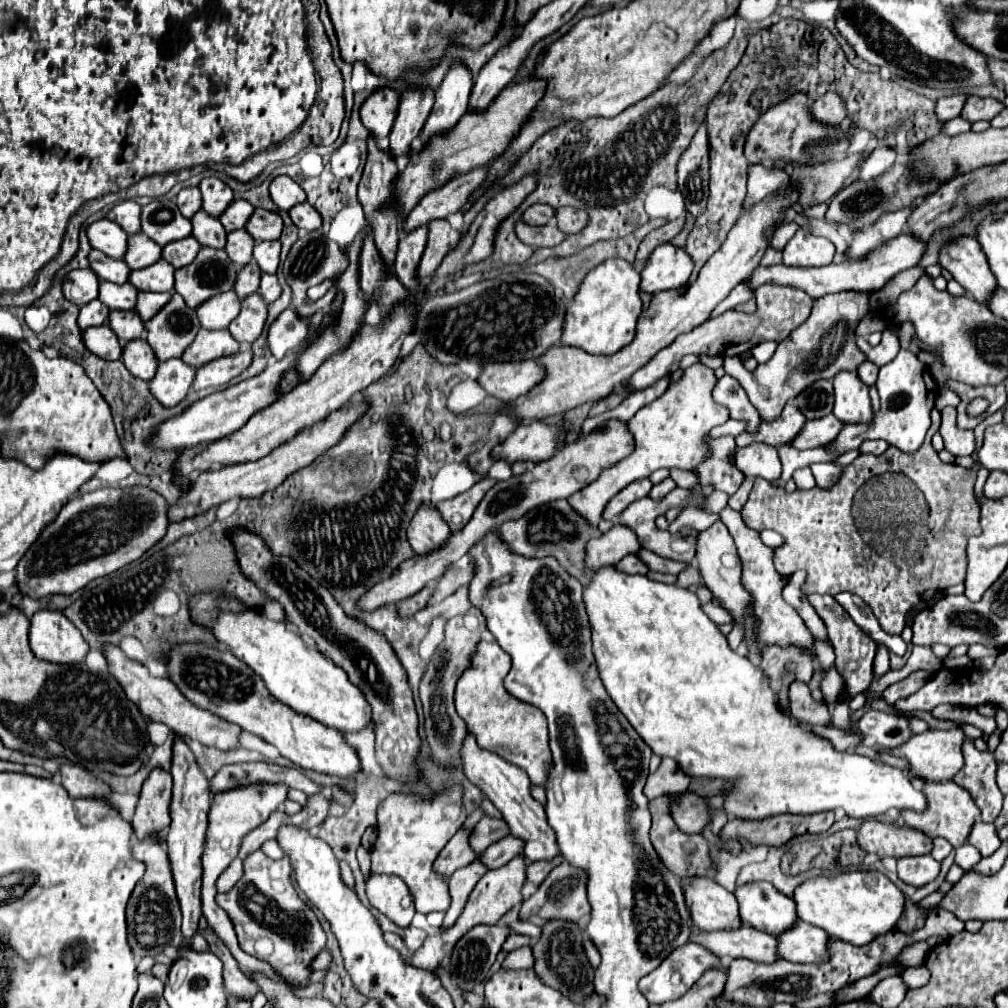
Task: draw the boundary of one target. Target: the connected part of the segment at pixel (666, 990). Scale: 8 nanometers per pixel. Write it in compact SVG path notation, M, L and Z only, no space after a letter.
M687 942L681 948L675 948L675 952L671 952L651 974L647 974L641 982L639 982L639 990L641 994L651 1002L651 1004L663 1004L669 1000L677 1000L679 996L683 996L707 970L717 968L717 970L727 970L727 966L723 964L721 958L713 956L707 948Z

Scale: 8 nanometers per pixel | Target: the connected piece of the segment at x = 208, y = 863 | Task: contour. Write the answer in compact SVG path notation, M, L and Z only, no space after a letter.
M249 784L245 788L235 788L229 792L219 792L213 796L213 804L209 810L209 824L207 824L207 834L205 834L205 854L201 856L201 864L203 864L203 888L201 888L201 902L203 902L203 914L209 920L209 926L217 932L217 936L227 944L227 948L231 950L233 958L239 962L243 974L247 970L257 970L257 972L265 972L267 976L279 978L283 980L279 974L275 974L273 970L267 970L263 966L261 960L245 954L239 944L237 944L237 936L233 930L233 924L227 916L227 912L223 908L217 906L215 902L215 880L219 878L219 874L237 858L239 848L241 848L241 840L255 830L257 826L261 826L271 812L275 812L279 808L279 804L285 802L289 788L285 788L285 784Z

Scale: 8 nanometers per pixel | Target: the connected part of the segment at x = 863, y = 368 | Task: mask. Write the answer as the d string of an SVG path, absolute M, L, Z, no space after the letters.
M865 362L865 364L861 364L861 366L857 368L859 378L861 378L867 386L873 386L873 384L877 382L877 372L879 372L879 368L877 368L873 362Z

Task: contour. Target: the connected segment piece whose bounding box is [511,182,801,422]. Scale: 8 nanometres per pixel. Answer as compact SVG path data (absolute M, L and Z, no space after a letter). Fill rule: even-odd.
M789 182L785 190L775 192L755 204L751 210L745 210L737 224L727 234L727 240L723 246L707 260L707 264L701 268L697 280L691 286L683 286L677 290L665 290L653 296L647 310L641 312L637 334L629 346L619 350L615 356L597 356L587 354L581 348L571 346L553 346L541 356L541 364L547 368L547 376L541 384L537 384L527 396L521 396L519 400L511 402L515 408L515 414L523 418L523 422L529 420L543 420L547 416L563 414L579 404L585 404L587 400L599 400L607 394L611 394L623 380L633 376L643 364L647 364L659 350L669 346L679 334L691 332L695 326L705 322L713 308L727 298L727 294L743 280L747 280L753 270L759 266L767 246L769 238L765 236L767 230L777 230L779 224L785 224L785 210L799 204L801 188L797 182Z

